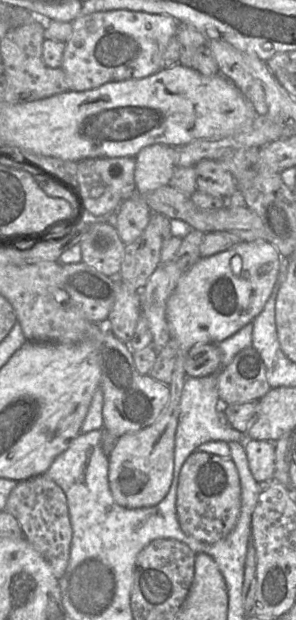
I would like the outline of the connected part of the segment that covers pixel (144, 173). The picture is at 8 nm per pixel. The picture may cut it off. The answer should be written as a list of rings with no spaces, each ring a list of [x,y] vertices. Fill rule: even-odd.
[[[153,144],[135,156],[134,180],[136,195],[145,195],[169,185],[176,168],[176,147]]]

